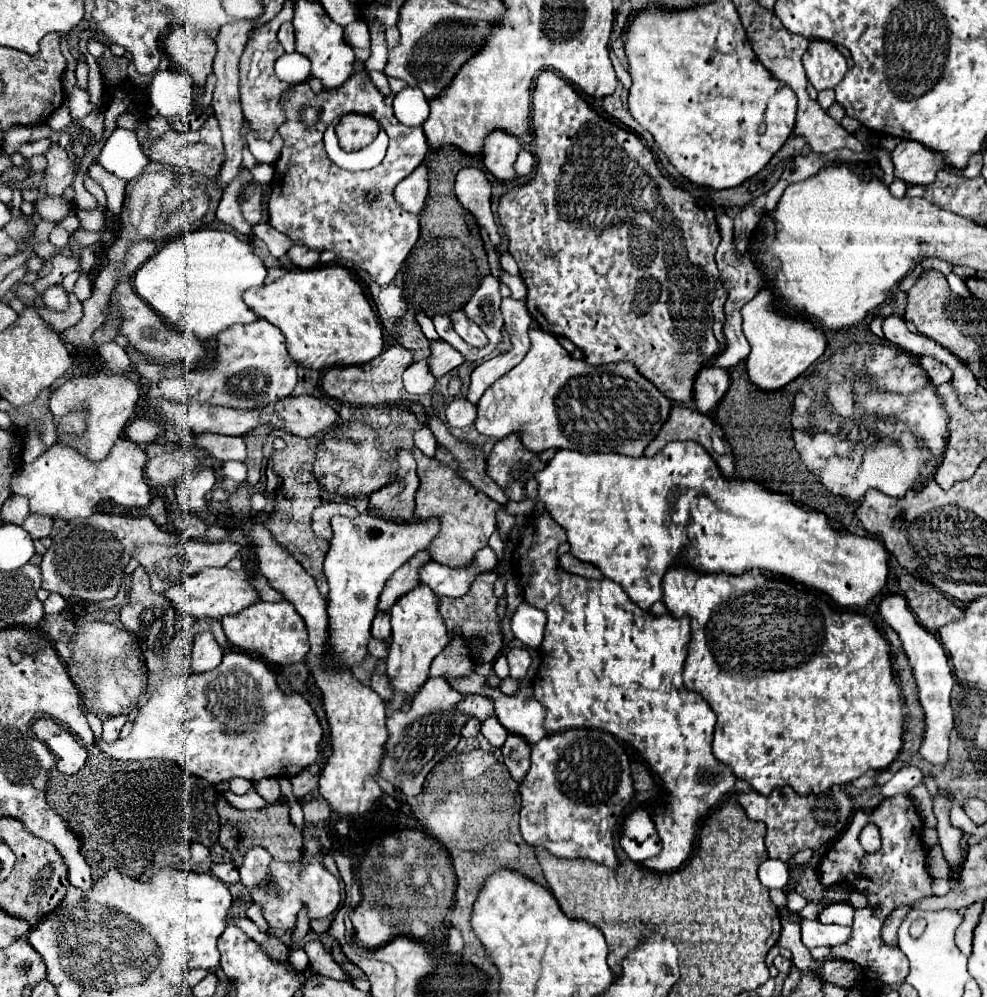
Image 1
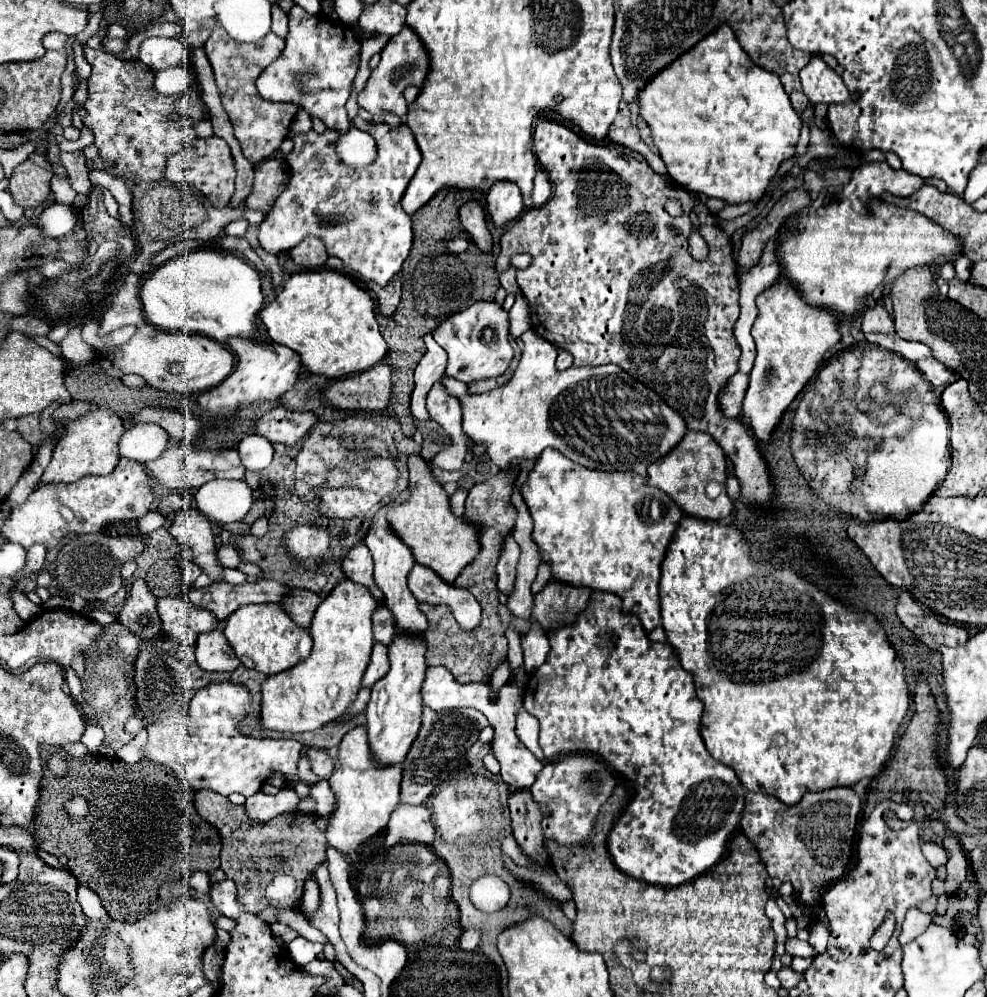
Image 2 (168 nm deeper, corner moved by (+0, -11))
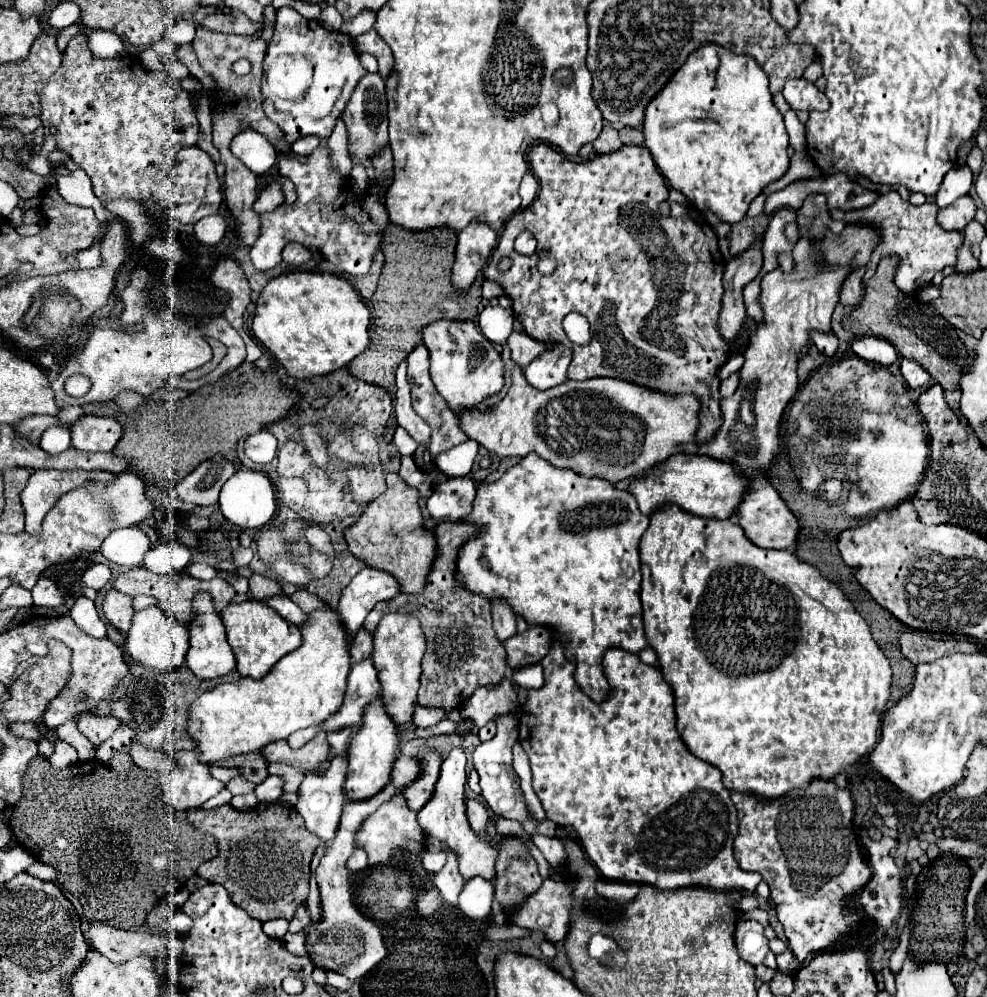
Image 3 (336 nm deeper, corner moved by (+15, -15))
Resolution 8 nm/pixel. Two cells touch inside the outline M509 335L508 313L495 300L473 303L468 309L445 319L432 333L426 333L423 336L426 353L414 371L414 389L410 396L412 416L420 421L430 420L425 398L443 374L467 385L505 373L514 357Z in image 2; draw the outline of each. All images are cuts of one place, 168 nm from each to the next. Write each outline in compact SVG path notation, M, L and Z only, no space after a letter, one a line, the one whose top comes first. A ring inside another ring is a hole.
M495 300L473 303L468 309L441 322L432 334L437 344L447 352L445 374L466 385L505 373L514 357L514 351L509 344L508 313Z
M432 333L423 336L424 348L426 353L422 355L417 368L414 371L414 389L411 393L411 414L420 421L430 420L427 409L425 408L427 394L432 387L445 374L448 363L447 352L433 339Z

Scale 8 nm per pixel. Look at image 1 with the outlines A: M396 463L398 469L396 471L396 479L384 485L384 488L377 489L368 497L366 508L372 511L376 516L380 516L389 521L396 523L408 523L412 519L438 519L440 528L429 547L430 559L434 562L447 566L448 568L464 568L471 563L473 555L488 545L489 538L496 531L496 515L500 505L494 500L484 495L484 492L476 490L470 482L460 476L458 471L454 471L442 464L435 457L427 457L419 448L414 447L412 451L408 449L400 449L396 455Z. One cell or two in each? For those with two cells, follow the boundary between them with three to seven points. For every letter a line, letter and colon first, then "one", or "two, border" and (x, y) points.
A: two, border (412, 451), (416, 464), (416, 476), (419, 479), (419, 484), (414, 494), (414, 518)

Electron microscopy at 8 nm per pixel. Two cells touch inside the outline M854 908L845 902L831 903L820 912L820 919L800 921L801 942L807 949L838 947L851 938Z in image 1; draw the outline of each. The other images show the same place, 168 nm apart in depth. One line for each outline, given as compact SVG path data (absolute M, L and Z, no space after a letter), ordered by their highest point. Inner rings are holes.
M845 902L831 903L820 912L820 922L831 925L850 926L854 917L854 908Z
M820 919L800 921L801 942L807 949L838 947L851 938L852 928L836 924L823 924Z

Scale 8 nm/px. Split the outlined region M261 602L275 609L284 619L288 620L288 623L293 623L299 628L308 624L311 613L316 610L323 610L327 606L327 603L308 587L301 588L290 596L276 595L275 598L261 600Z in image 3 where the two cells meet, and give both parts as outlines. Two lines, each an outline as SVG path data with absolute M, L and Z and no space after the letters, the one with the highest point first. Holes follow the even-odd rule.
M308 587L295 591L289 597L302 611L308 612L309 614L316 610L323 610L327 606L327 603L320 599L320 596L315 595L313 591L309 590Z
M276 595L275 598L269 598L261 600L264 605L272 607L276 612L288 620L288 623L293 623L299 628L305 624L308 624L308 620L311 618L311 614L302 611L300 607L288 595Z

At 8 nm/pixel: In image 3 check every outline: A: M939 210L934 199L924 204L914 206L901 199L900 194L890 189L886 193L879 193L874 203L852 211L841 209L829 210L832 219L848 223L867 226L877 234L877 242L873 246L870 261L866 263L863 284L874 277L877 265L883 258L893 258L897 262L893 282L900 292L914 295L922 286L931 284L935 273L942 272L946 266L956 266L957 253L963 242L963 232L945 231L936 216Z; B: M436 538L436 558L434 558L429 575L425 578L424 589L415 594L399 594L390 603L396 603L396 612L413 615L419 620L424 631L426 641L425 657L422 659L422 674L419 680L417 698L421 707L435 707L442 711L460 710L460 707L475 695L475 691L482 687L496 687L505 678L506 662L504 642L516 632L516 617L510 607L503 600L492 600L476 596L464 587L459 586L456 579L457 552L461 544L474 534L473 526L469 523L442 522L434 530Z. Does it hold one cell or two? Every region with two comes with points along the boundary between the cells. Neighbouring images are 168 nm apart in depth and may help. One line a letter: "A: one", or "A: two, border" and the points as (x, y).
A: one
B: two, border (491, 602), (492, 630), (495, 636), (503, 643)

